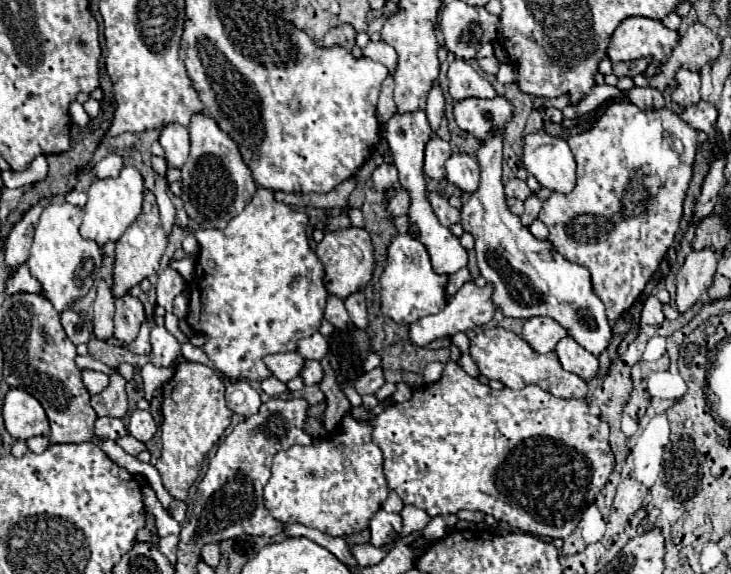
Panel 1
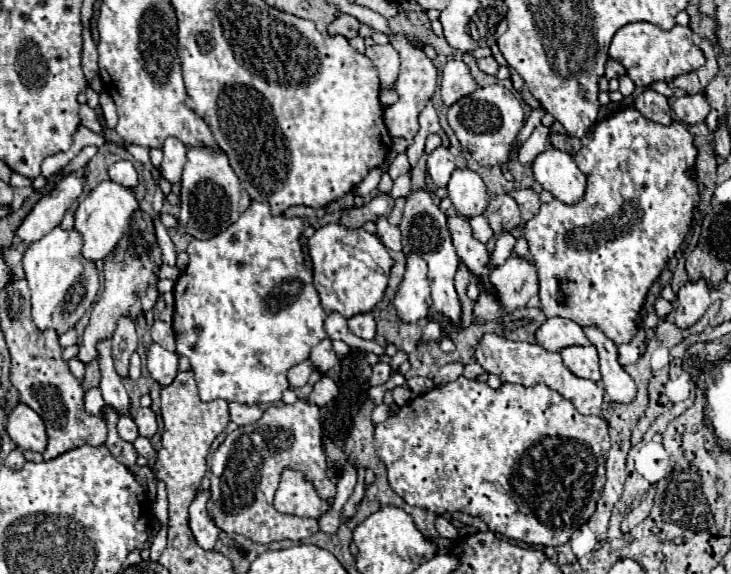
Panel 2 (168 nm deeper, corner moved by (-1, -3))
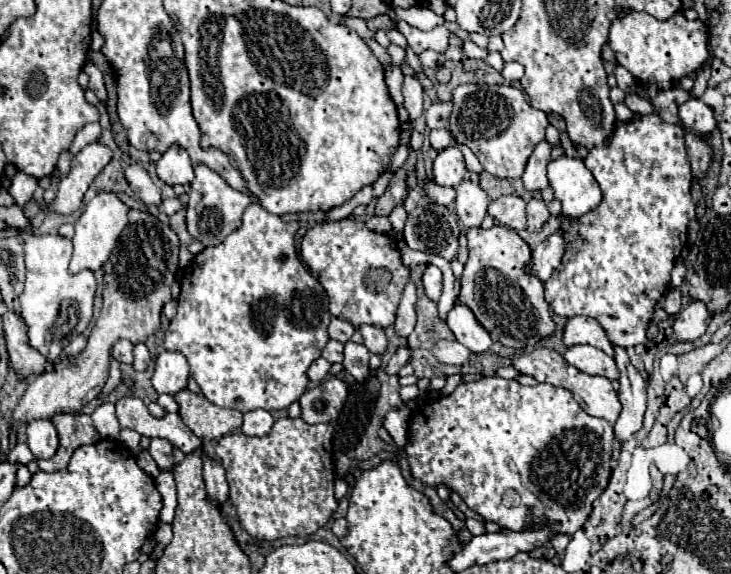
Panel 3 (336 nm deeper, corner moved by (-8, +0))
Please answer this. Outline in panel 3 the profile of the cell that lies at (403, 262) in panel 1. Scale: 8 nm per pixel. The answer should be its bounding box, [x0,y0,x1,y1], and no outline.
[423,265,443,303]

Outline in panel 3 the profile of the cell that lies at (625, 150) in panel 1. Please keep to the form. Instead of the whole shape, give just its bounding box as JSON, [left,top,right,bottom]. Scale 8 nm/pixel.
[545,115,695,349]

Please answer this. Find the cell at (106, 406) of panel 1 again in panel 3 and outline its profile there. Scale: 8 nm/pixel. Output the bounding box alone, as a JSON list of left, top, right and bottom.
[111,339,133,363]

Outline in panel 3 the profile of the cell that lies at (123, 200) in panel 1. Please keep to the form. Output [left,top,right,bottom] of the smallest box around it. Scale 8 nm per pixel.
[69,193,127,275]

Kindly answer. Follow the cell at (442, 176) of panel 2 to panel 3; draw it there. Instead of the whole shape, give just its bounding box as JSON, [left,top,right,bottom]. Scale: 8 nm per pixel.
[433,145,465,187]

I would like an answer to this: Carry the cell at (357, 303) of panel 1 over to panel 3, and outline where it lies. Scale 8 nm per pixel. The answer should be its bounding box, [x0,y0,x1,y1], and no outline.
[359,325,387,355]

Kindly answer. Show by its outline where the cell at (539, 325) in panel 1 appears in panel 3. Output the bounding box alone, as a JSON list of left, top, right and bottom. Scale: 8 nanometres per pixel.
[563,317,615,357]

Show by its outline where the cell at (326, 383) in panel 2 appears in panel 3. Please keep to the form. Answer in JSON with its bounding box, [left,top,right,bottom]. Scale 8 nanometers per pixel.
[299,379,347,423]

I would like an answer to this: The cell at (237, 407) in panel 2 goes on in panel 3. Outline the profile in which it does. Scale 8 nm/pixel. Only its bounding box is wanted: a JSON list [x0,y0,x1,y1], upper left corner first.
[241,409,275,437]

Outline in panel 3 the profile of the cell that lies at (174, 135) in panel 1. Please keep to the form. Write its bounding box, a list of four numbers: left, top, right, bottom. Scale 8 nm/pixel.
[155,147,193,185]

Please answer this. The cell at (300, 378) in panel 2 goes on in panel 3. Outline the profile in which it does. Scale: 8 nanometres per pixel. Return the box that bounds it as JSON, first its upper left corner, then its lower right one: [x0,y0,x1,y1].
[307,357,331,383]

